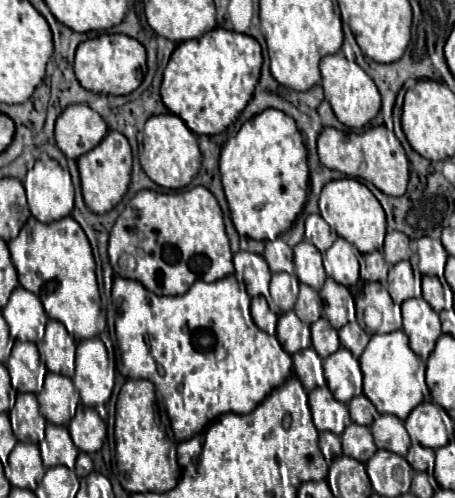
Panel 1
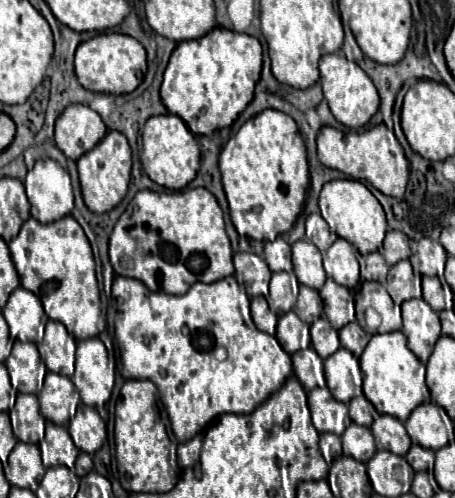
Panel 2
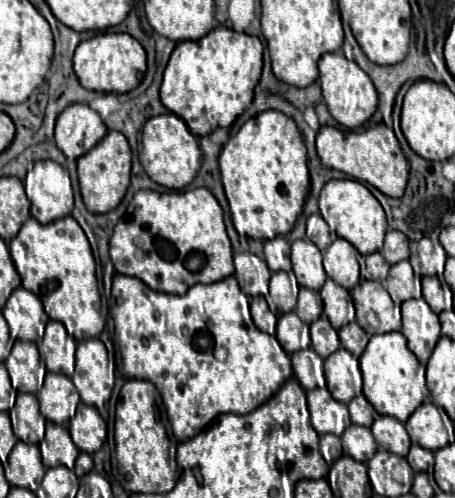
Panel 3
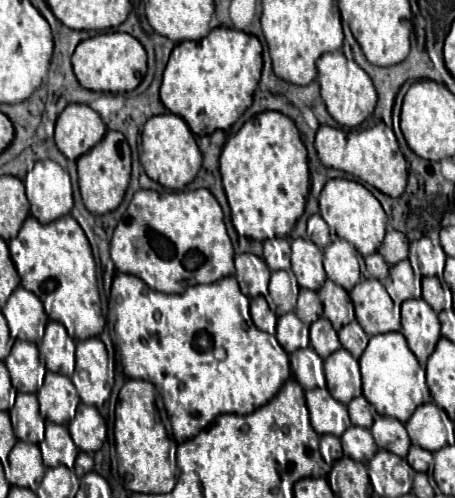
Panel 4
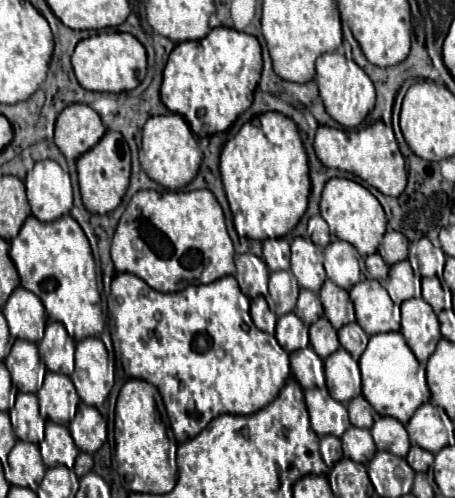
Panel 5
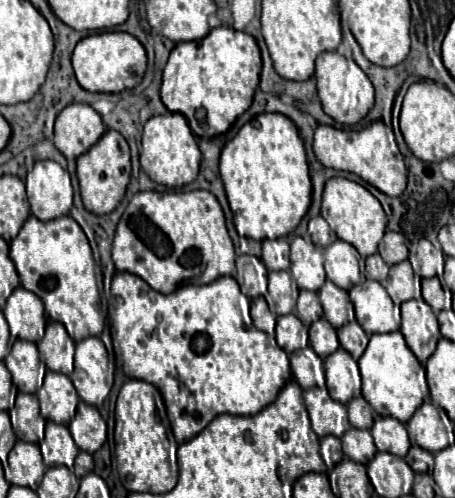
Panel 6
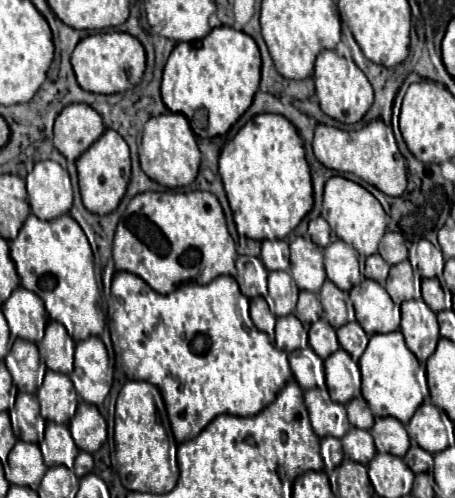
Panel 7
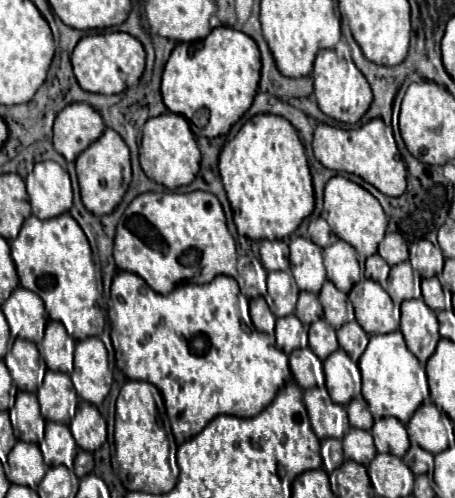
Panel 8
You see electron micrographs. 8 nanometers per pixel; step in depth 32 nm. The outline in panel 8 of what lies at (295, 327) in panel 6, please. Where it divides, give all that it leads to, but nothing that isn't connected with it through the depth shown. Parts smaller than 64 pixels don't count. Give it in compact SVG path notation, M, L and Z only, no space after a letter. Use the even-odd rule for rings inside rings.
M294 314L278 318L274 332L276 346L286 354L308 346L308 329Z

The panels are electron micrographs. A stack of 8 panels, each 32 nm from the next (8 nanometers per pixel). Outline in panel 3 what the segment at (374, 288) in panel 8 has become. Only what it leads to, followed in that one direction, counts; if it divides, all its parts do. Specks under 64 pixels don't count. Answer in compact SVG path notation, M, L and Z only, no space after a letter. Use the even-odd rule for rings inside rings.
M364 280L352 290L356 320L370 335L400 330L400 320L392 316L392 298L380 282Z

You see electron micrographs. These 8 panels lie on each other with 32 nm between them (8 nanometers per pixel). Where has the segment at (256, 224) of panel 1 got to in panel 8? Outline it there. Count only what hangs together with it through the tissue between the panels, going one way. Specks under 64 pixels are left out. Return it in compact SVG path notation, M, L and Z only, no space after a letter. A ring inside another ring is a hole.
M258 114L222 148L218 174L234 212L240 236L252 240L282 240L314 210L314 190L304 146L296 128L282 116Z

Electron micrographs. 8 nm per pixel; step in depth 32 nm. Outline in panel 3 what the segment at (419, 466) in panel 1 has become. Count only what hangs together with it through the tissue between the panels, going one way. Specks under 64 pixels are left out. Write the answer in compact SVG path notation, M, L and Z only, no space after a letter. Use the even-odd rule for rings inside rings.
M414 444L406 456L408 464L416 470L416 472L428 472L434 466L434 452L426 450L418 444Z

